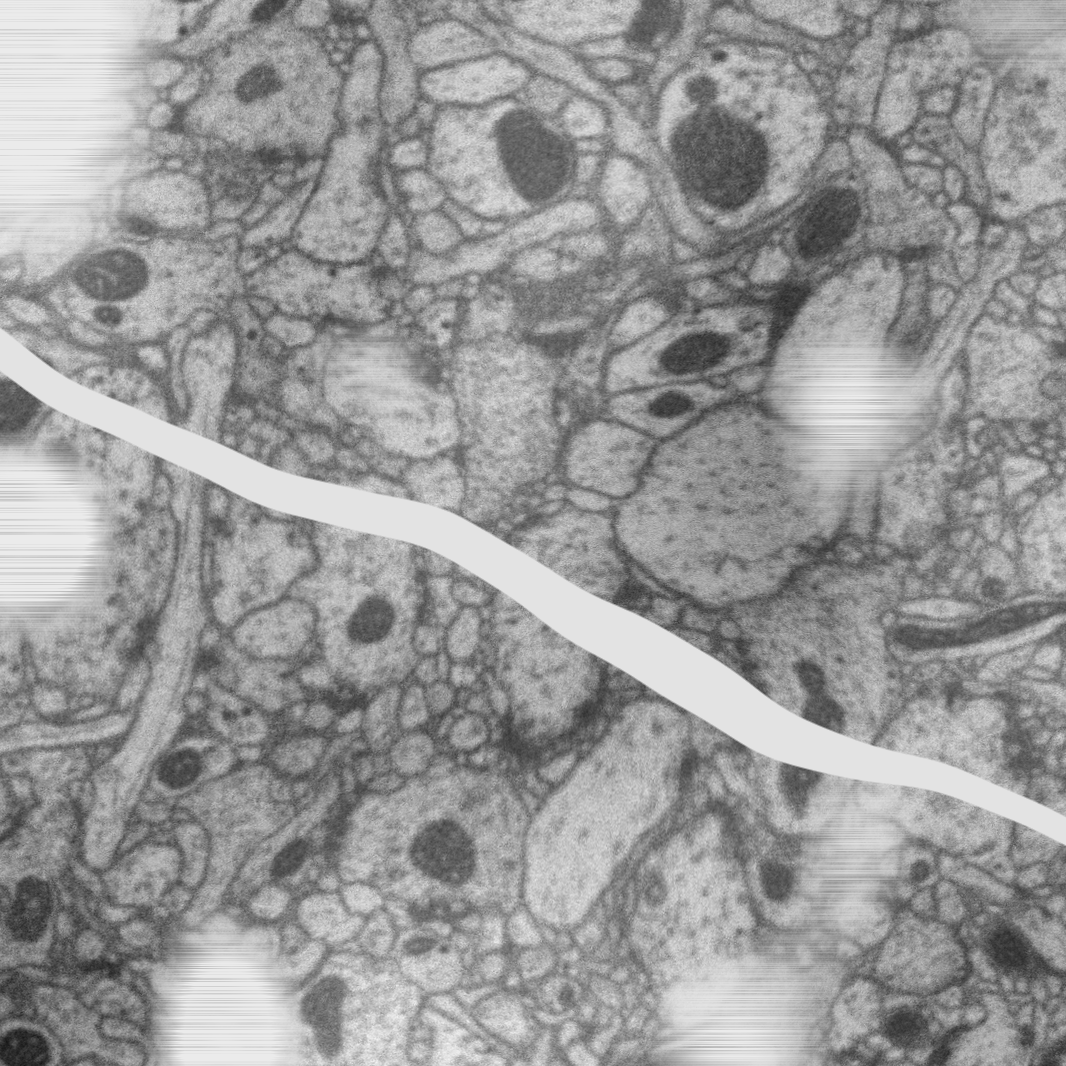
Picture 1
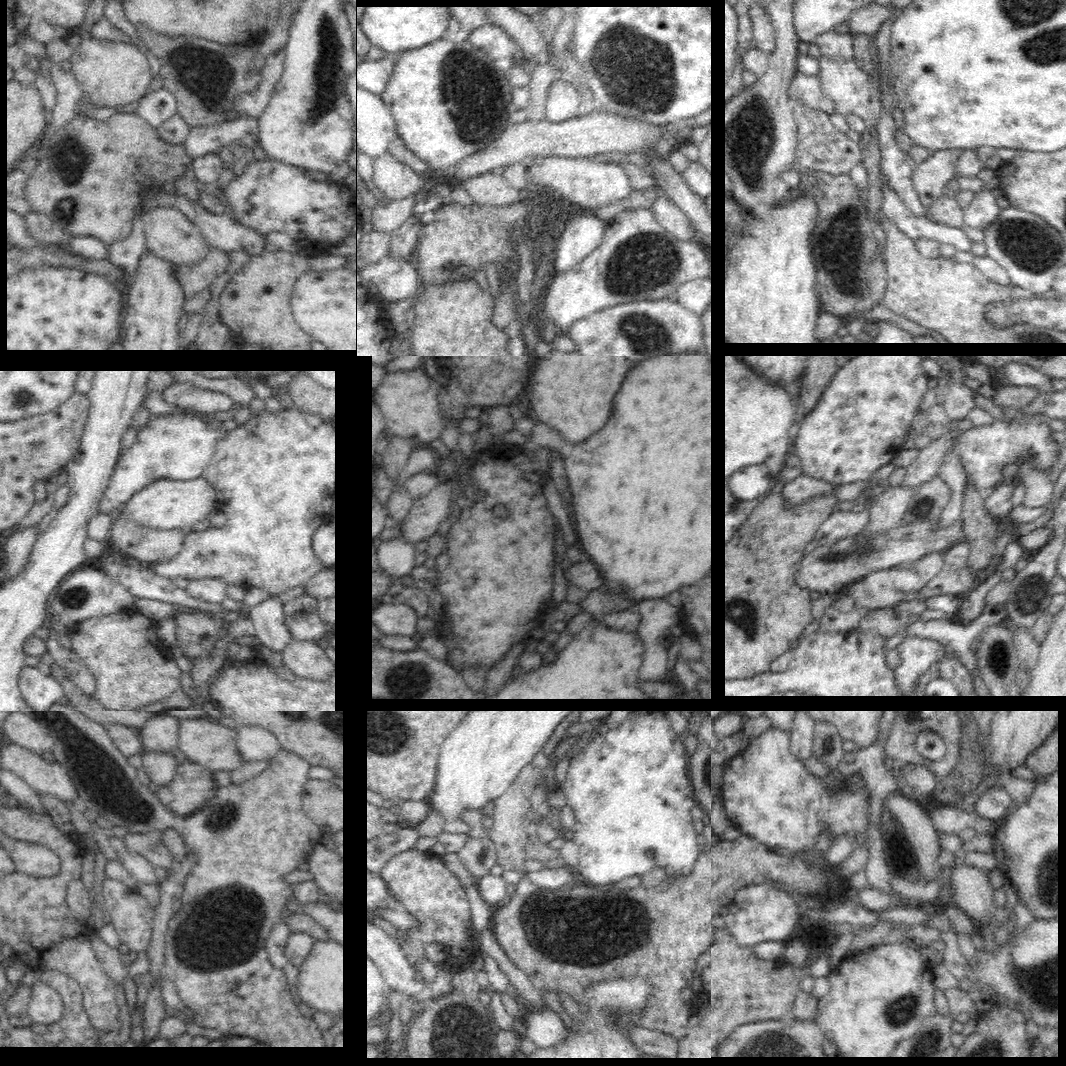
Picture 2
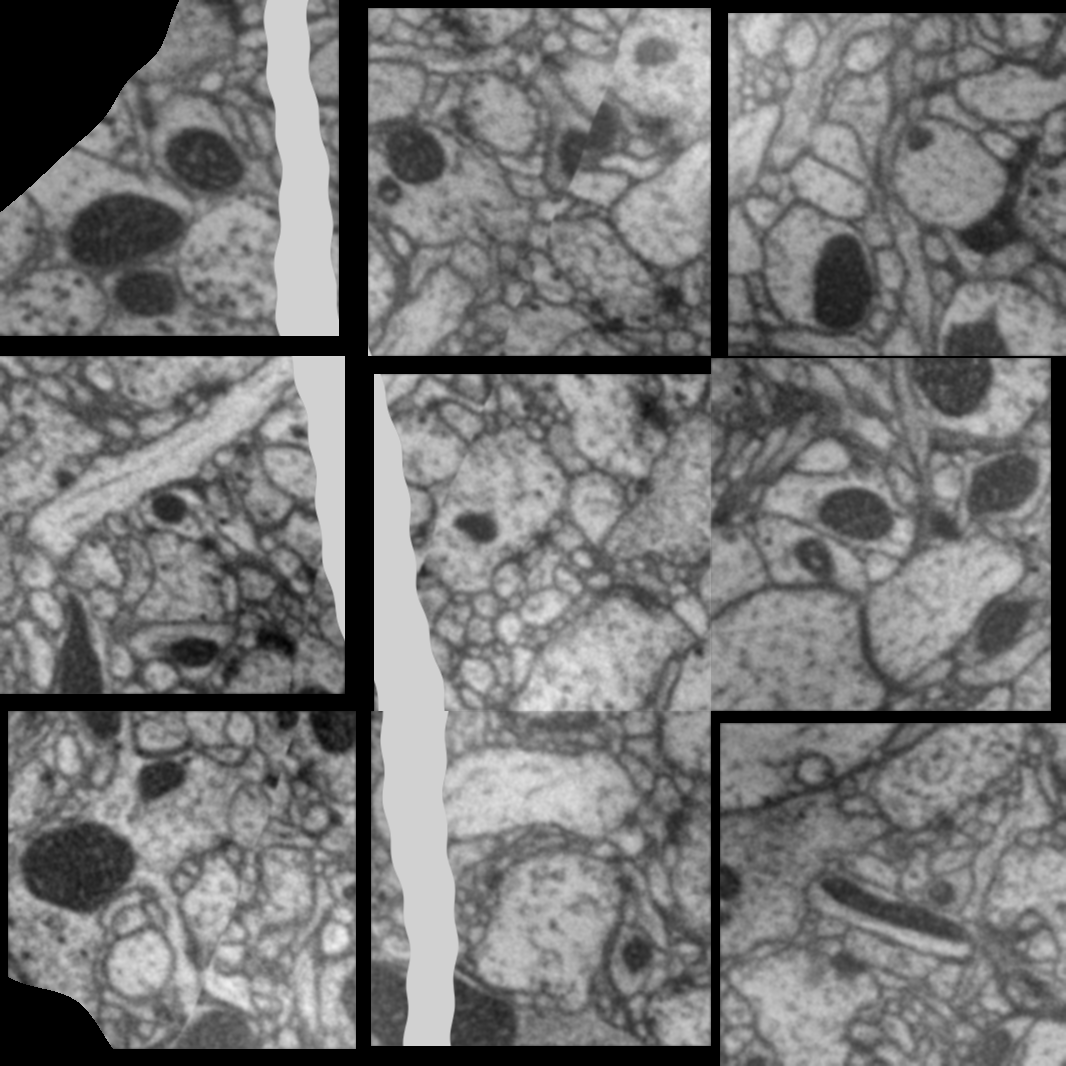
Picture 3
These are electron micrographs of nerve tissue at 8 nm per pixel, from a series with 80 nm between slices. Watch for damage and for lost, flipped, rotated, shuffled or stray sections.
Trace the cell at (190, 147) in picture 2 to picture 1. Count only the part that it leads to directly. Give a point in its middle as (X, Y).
(278, 224)

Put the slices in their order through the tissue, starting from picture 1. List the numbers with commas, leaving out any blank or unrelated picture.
1, 3, 2

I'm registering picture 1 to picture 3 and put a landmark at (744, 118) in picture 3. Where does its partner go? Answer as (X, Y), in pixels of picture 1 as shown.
(346, 85)

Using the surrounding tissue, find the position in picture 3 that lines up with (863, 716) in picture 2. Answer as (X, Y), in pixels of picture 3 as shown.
(812, 1062)

